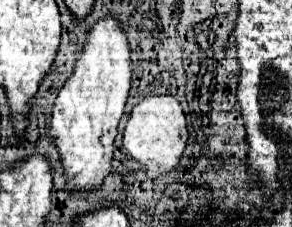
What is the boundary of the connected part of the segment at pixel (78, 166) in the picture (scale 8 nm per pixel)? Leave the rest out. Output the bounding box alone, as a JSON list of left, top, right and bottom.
[51,16,131,190]

